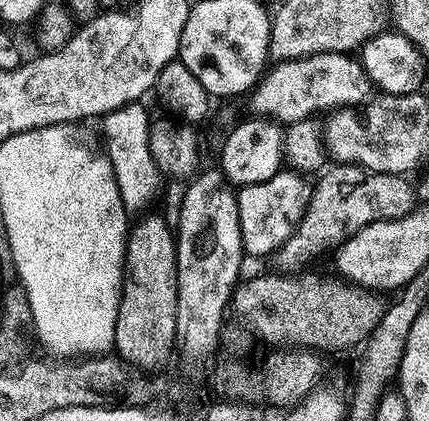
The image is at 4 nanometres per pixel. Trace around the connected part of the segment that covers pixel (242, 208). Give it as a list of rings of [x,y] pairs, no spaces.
[[[282,169],[274,177],[261,183],[241,186],[238,191],[238,215],[242,229],[244,250],[249,256],[268,255],[283,248],[300,224],[300,217],[308,211],[313,184],[307,183],[295,170]]]

